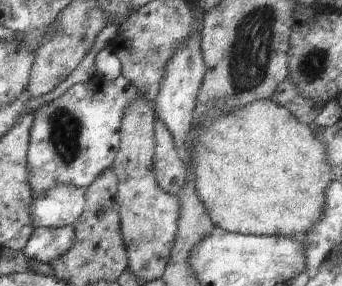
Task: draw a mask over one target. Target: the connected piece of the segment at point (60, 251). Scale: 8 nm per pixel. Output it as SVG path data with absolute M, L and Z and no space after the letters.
M73 225L61 228L37 227L23 252L33 261L49 264L69 252L74 240Z

